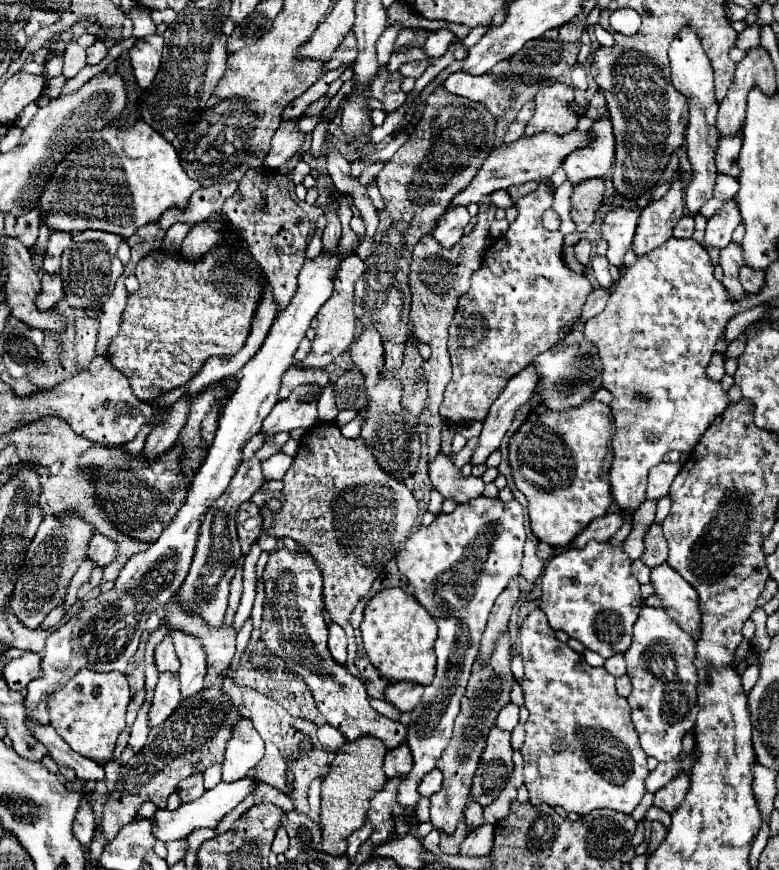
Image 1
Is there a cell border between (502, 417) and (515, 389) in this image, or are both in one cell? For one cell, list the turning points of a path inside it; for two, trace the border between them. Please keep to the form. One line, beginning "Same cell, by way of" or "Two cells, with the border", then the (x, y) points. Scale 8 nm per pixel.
Same cell, by way of (519, 395)

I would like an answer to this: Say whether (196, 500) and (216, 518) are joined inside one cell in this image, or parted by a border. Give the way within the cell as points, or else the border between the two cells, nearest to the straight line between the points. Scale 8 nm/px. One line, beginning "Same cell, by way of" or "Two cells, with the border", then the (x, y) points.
Two cells, with the border (179, 589), (181, 585), (184, 585), (185, 579), (188, 577), (205, 515), (224, 496), (242, 460)

